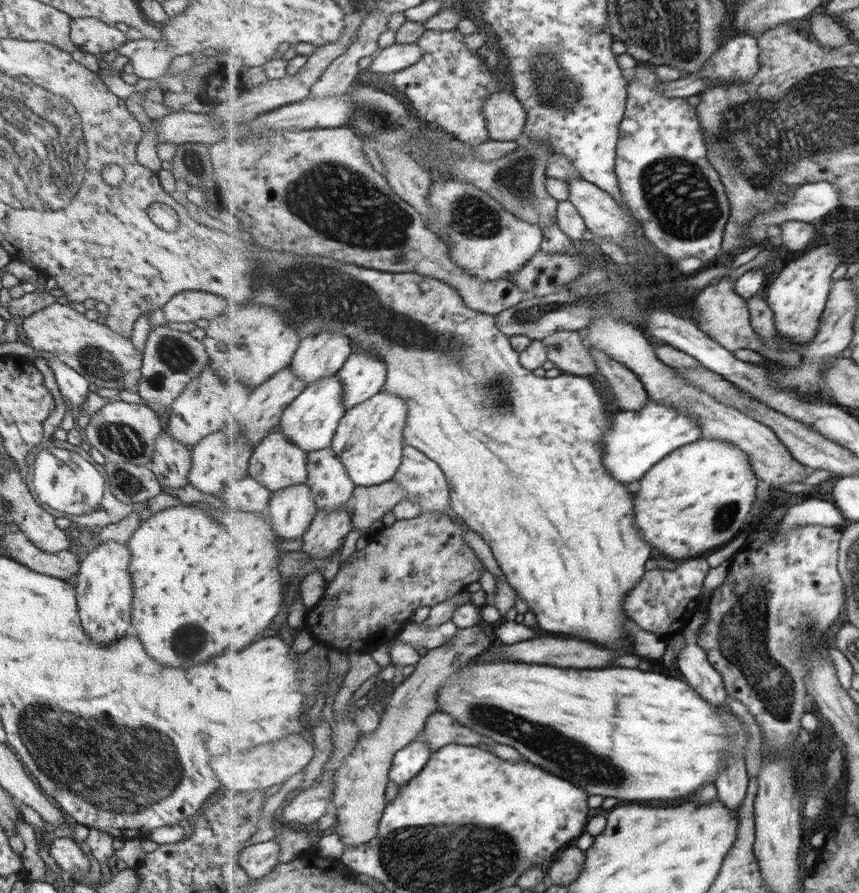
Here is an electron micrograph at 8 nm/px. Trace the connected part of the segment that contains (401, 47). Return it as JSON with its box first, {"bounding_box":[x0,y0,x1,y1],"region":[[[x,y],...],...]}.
{"bounding_box":[370,42,424,74],"region":[[[396,42],[378,50],[372,56],[370,70],[379,74],[396,73],[418,63],[423,53],[424,50],[417,43],[399,44]]]}

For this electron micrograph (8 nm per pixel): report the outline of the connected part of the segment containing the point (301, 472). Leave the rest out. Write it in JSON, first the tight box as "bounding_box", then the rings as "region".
{"bounding_box":[249,425,308,493],"region":[[[279,425],[255,447],[255,454],[250,460],[249,476],[264,484],[274,493],[290,486],[306,483],[308,481],[308,463],[308,452],[295,444]]]}

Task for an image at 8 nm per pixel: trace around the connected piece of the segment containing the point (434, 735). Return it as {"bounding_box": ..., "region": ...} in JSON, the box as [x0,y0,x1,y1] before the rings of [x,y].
{"bounding_box":[416,710,483,753],"region":[[[438,710],[427,720],[424,731],[416,740],[430,744],[431,750],[434,753],[448,744],[479,746],[479,742],[483,740],[483,734],[461,724],[450,714]]]}

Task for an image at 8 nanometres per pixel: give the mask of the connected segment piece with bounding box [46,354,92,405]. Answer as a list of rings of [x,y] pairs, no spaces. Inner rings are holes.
[[[53,354],[51,356],[53,357],[47,359],[46,363],[51,367],[61,396],[69,400],[71,404],[85,404],[85,397],[92,389],[85,377],[69,368]]]

